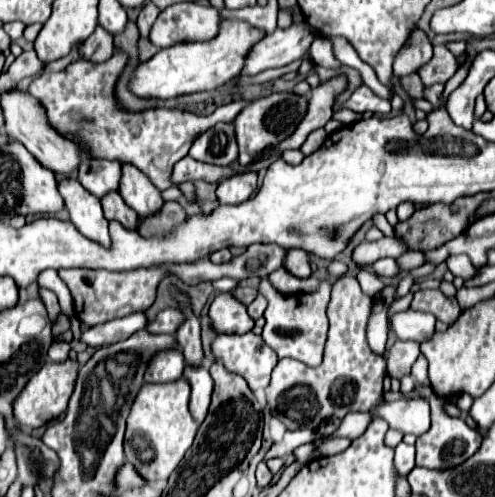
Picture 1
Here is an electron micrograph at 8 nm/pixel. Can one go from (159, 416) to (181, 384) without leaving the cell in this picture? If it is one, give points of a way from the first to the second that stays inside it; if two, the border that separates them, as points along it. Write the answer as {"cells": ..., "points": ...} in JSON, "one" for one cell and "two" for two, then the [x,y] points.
{"cells":"one","points":[[163,416],[177,403]]}

